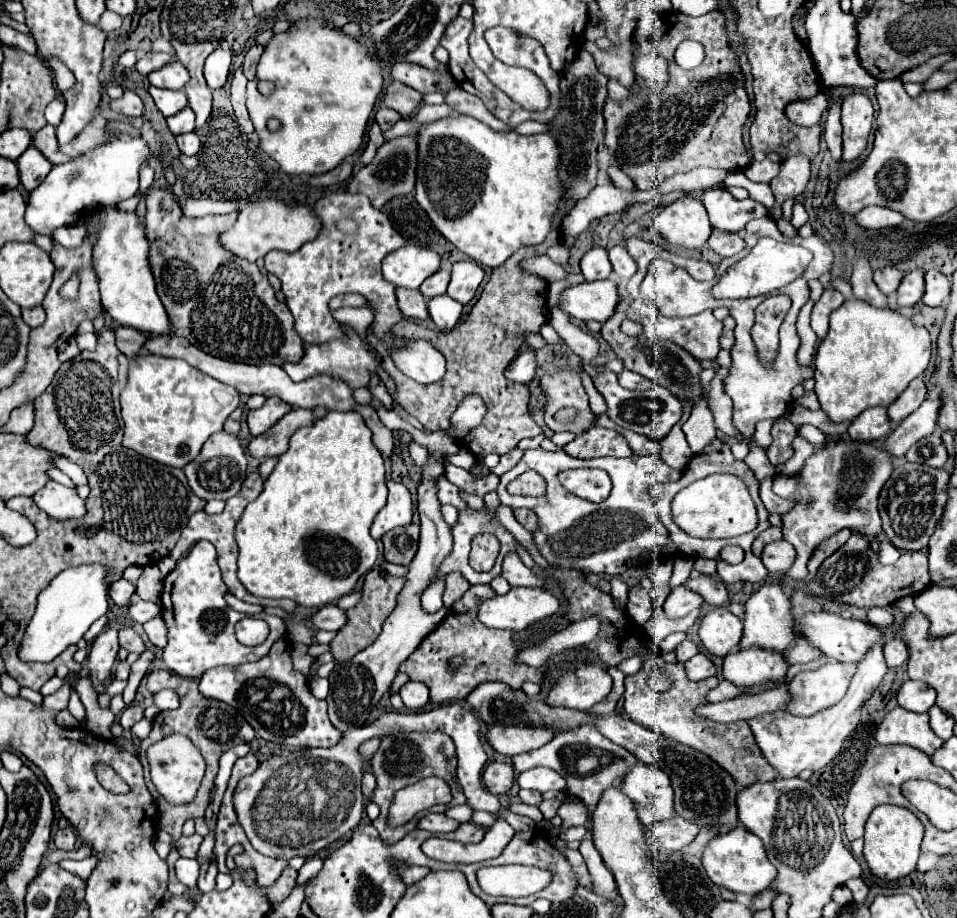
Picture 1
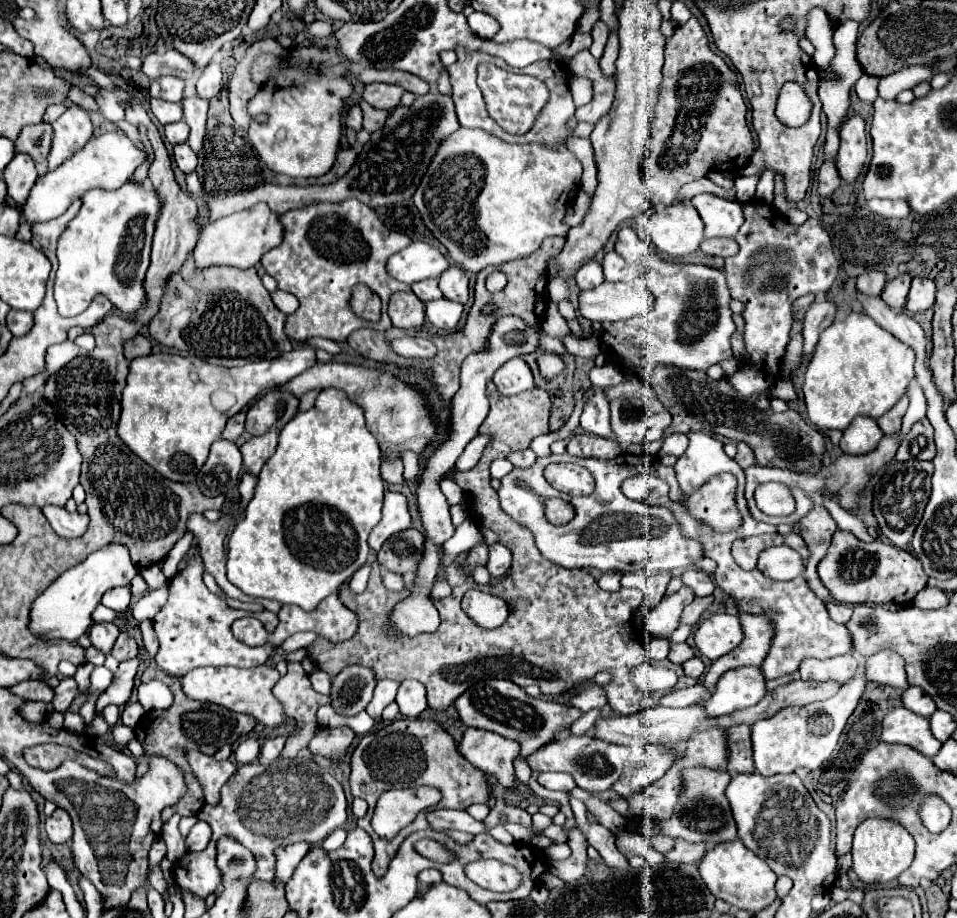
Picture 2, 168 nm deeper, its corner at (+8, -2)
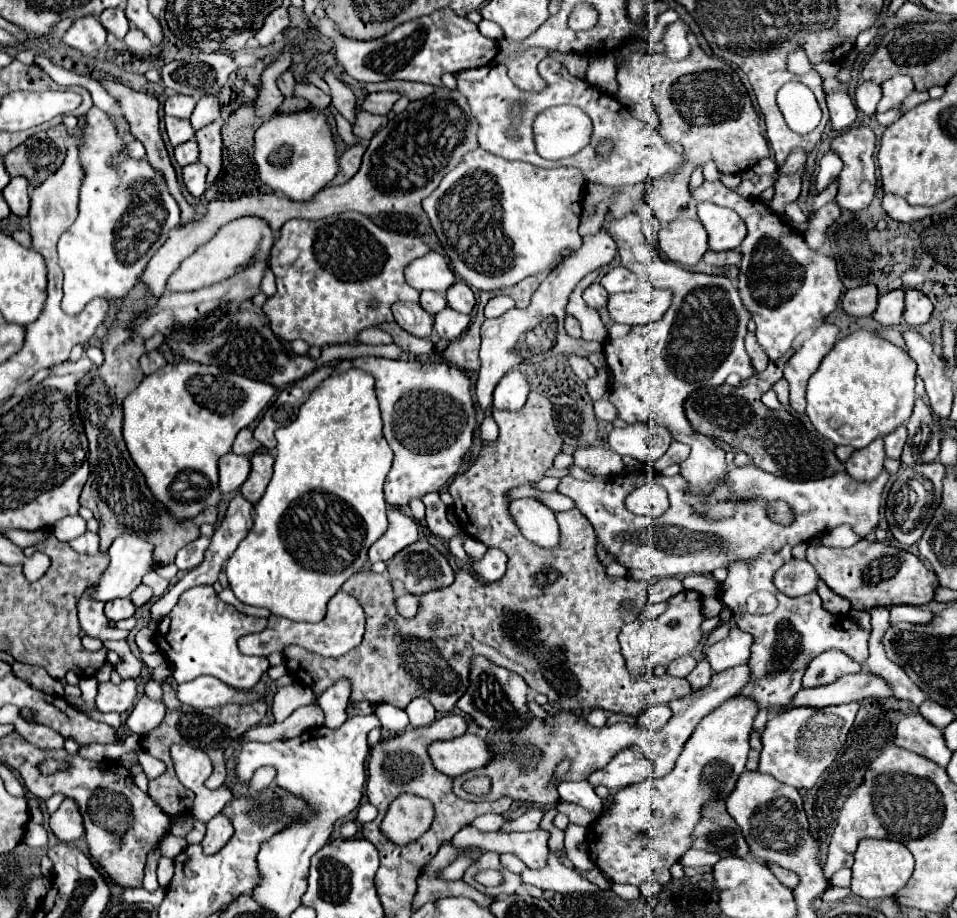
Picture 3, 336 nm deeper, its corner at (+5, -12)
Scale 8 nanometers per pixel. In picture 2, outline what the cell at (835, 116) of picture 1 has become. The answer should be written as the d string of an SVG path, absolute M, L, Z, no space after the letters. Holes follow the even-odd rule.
M824 162L818 172L818 194L832 196L838 186L840 186L840 176L834 162Z

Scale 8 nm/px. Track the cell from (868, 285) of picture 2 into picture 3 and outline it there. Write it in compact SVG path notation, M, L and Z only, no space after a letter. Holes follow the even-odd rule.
M873 284L847 290L847 294L843 296L843 310L851 316L869 316L877 308L877 298L879 292Z

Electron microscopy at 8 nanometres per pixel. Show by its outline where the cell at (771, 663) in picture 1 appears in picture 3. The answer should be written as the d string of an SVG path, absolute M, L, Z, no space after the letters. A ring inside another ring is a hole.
M737 694L725 700L697 724L669 776L663 780L649 778L615 794L611 808L587 834L589 856L609 880L635 886L647 880L659 884L671 880L669 868L691 848L691 830L701 818L705 800L725 800L745 770L751 724L757 712L759 706L749 696Z

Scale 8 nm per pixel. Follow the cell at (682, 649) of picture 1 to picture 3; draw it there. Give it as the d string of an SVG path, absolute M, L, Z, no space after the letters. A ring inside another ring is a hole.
M691 654L681 656L681 658L673 660L673 662L667 666L667 674L671 674L671 676L679 676L679 678L685 678L685 676L691 672L691 668L693 668L695 664L697 664L697 662L695 662L695 658L693 658Z

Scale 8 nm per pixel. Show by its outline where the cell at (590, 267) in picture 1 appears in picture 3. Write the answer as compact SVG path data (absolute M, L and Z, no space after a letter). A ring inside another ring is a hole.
M593 282L585 292L583 292L583 300L591 306L591 308L603 308L605 300L607 300L607 292L599 282Z

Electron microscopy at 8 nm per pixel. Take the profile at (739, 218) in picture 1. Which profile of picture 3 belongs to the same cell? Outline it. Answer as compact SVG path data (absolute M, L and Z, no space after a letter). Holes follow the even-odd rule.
M701 202L697 204L697 216L709 234L709 246L713 250L739 248L747 234L743 220L729 208Z

